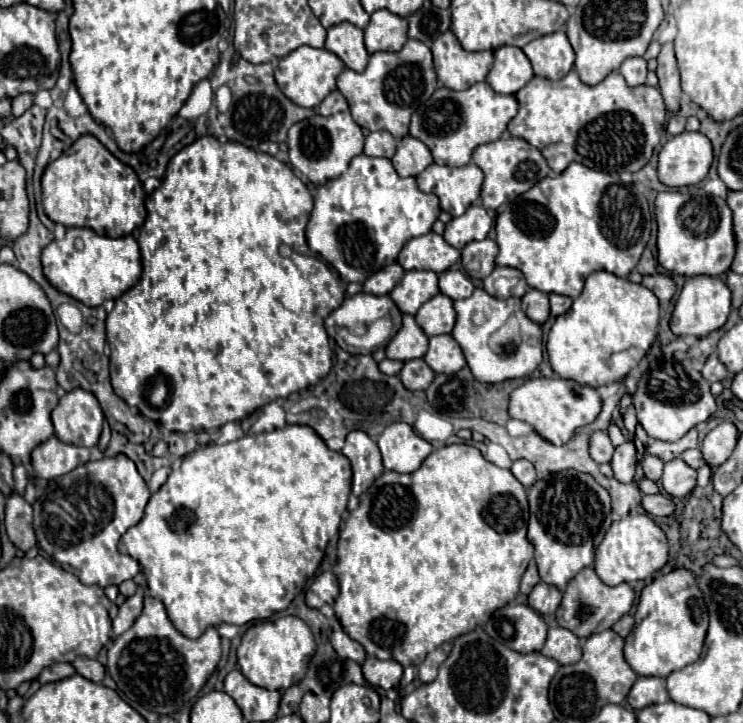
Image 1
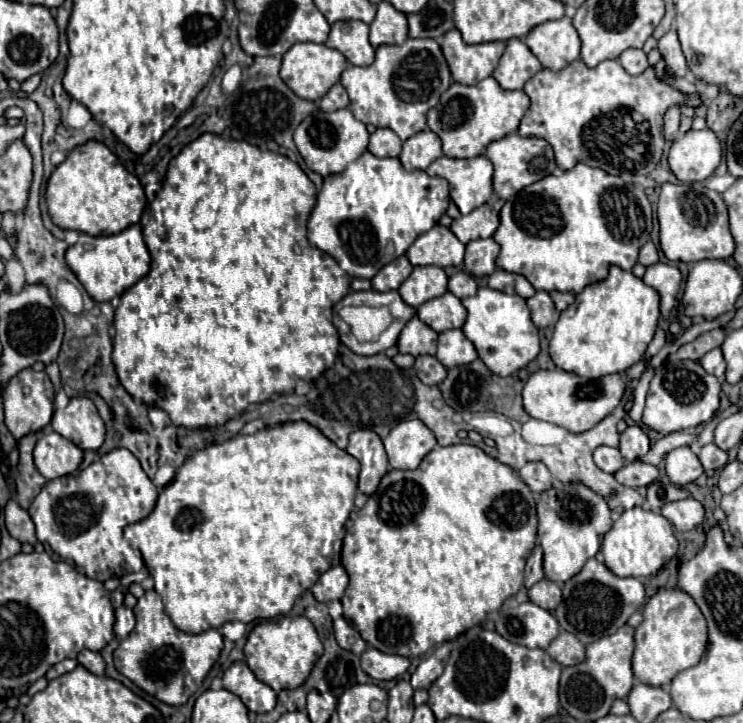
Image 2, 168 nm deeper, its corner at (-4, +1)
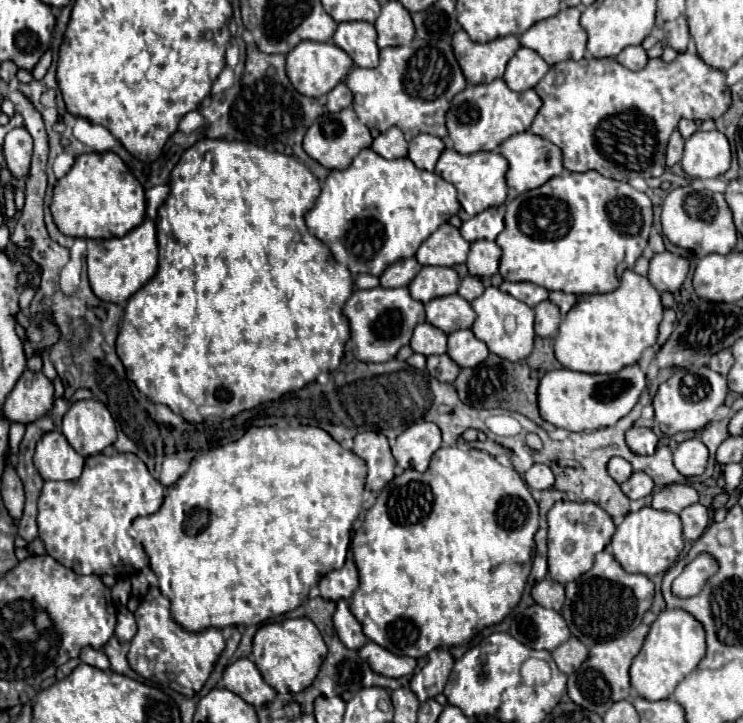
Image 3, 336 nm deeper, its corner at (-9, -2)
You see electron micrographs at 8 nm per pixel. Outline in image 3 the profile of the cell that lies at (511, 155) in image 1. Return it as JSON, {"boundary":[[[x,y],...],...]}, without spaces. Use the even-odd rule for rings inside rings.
{"boundary":[[[522,132],[522,134],[514,134],[510,136],[506,142],[500,144],[498,150],[510,164],[510,170],[506,174],[508,186],[516,188],[518,192],[526,192],[526,190],[534,190],[538,186],[542,186],[544,182],[548,182],[550,178],[562,174],[564,166],[562,166],[562,150],[558,146],[554,146],[550,140],[536,136],[532,132]]]}

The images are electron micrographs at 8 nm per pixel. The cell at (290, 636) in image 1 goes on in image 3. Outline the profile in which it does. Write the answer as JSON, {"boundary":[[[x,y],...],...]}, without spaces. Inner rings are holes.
{"boundary":[[[288,618],[282,622],[270,622],[258,628],[254,636],[254,664],[258,666],[262,678],[278,692],[302,692],[316,678],[320,664],[326,658],[326,644],[322,634],[308,618]]]}

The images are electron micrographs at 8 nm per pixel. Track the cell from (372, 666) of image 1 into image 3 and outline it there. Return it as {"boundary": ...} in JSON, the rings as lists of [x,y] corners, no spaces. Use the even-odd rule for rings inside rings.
{"boundary":[[[370,640],[358,652],[360,652],[360,658],[366,660],[374,672],[378,672],[382,676],[388,676],[388,678],[408,676],[416,668],[414,658],[396,656],[396,654],[388,652],[386,648],[382,648],[382,646],[378,646],[376,642],[370,642]]]}

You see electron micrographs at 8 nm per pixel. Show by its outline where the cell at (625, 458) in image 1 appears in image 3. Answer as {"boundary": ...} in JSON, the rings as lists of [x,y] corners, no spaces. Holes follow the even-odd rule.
{"boundary":[[[632,426],[626,432],[626,442],[628,442],[630,450],[636,454],[654,454],[658,436],[646,426]]]}

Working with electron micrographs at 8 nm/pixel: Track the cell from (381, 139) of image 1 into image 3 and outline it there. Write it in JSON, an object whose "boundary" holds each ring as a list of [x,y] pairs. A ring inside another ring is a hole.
{"boundary":[[[390,128],[372,142],[372,150],[388,160],[404,158],[408,154],[408,142],[398,128]]]}

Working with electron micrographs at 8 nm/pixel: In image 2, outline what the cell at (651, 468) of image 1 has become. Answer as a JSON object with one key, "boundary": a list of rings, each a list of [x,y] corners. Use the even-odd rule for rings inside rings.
{"boundary":[[[633,461],[619,469],[614,477],[625,487],[647,487],[659,477],[659,469],[655,465],[643,463],[643,461]]]}

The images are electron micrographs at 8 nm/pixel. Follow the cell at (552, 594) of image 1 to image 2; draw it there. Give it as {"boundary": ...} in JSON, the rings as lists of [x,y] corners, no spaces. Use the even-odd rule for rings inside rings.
{"boundary":[[[541,579],[529,589],[529,601],[553,611],[561,603],[561,587],[549,579]]]}

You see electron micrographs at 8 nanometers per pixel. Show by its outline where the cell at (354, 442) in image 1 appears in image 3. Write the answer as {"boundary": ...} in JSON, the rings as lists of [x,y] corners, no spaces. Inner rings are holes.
{"boundary":[[[378,432],[356,434],[352,452],[360,456],[368,466],[366,490],[380,492],[394,478],[396,462],[384,434],[378,434]]]}

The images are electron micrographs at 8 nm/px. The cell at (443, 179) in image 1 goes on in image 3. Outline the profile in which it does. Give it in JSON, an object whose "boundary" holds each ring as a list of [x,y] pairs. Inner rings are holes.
{"boundary":[[[444,150],[434,172],[438,176],[442,176],[446,182],[454,184],[454,188],[458,192],[458,202],[468,212],[468,216],[476,216],[482,210],[500,206],[506,200],[508,160],[500,152],[478,152],[478,154],[464,156],[464,154],[458,154],[456,150]]]}

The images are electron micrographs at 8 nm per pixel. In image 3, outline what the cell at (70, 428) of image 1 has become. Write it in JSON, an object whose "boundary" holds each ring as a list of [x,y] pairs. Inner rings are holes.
{"boundary":[[[78,400],[70,406],[62,426],[64,436],[78,454],[100,454],[116,442],[116,424],[110,410],[100,400]]]}

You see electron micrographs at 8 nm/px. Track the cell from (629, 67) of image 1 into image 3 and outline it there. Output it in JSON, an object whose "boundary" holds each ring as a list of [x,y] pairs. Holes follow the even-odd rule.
{"boundary":[[[628,46],[626,50],[622,50],[616,60],[626,66],[628,70],[642,70],[648,62],[648,56],[646,56],[646,50],[642,46]]]}

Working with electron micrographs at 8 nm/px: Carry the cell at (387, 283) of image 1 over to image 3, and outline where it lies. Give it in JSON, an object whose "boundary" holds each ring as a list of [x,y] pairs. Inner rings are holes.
{"boundary":[[[404,258],[394,262],[392,266],[388,266],[384,270],[384,274],[380,276],[380,284],[384,288],[400,288],[400,286],[408,286],[412,282],[412,278],[420,272],[420,264],[416,258]]]}

